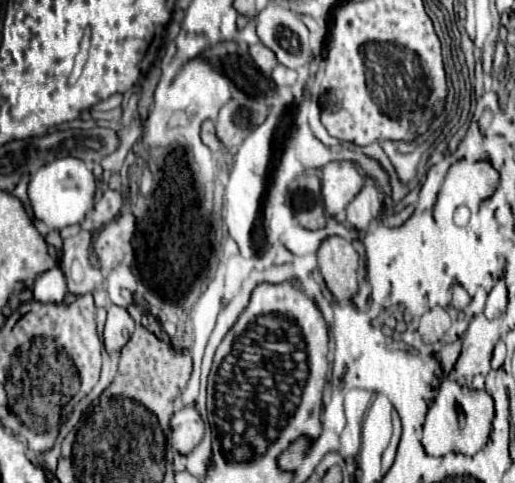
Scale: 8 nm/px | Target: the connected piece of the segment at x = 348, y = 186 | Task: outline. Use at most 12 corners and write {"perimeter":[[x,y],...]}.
{"perimeter":[[330,162],[320,176],[326,214],[336,216],[360,192],[352,162]]}

